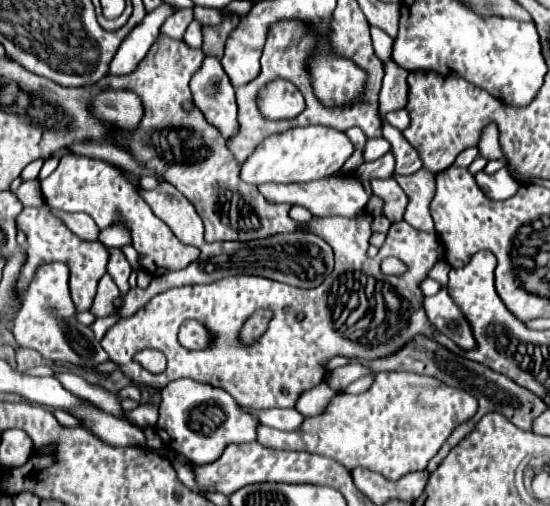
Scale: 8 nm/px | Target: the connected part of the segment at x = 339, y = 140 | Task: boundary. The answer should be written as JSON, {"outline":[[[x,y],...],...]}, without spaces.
{"outline":[[[315,125],[308,127],[294,127],[268,137],[256,153],[248,157],[242,165],[242,181],[252,185],[262,183],[308,183],[330,177],[342,169],[346,159],[354,153],[354,145],[342,131],[326,126]]]}

